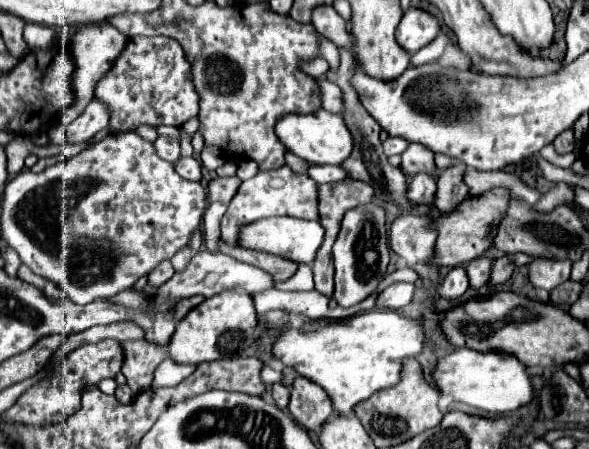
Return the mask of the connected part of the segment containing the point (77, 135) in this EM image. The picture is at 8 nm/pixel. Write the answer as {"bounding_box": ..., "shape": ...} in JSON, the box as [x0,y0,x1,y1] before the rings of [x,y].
{"bounding_box":[66,98,108,144],"shape":[[[94,98],[72,124],[66,124],[66,136],[68,136],[66,140],[70,144],[88,142],[92,136],[96,136],[106,126],[108,126],[108,112],[104,104]]]}

